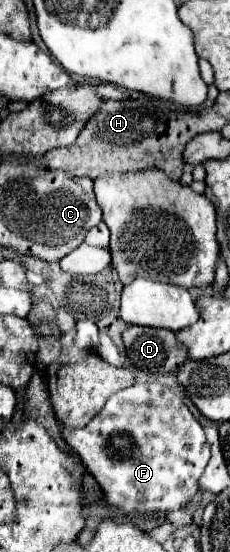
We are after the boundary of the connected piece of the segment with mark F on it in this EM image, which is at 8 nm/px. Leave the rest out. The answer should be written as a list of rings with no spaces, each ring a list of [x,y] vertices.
[[[136,382],[116,392],[88,426],[62,434],[100,484],[106,504],[124,514],[184,508],[200,490],[198,480],[210,460],[202,426],[182,398],[160,382]]]

